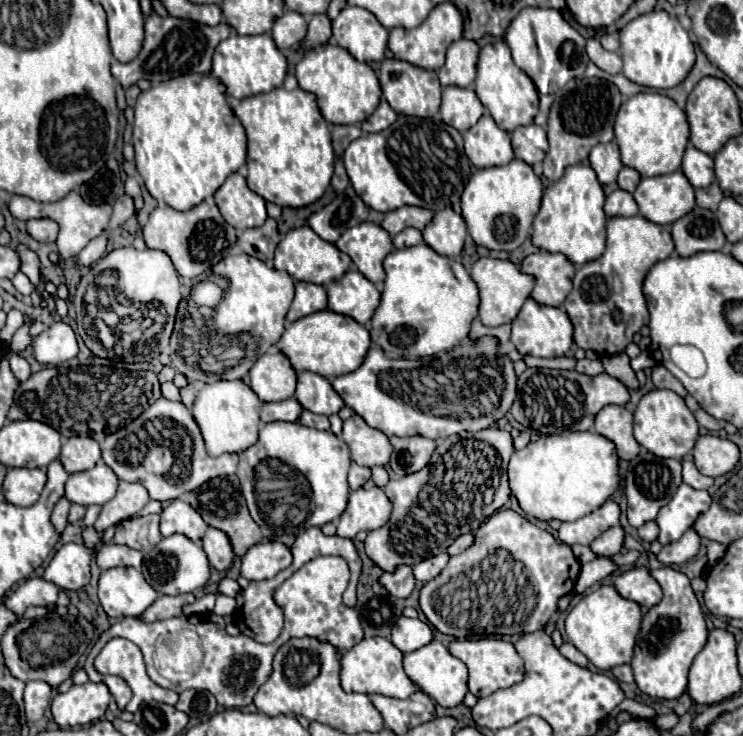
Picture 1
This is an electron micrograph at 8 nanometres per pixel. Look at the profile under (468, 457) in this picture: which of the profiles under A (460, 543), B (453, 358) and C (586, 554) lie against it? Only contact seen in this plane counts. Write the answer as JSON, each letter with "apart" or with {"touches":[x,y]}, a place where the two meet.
{"A":{"touches":[455,539]},"B":{"touches":[466,431]},"C":"apart"}

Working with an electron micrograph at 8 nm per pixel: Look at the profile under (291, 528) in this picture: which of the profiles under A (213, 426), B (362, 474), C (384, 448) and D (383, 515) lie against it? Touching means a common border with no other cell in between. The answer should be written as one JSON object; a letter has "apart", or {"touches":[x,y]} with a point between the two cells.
{"A":{"touches":[252,443]},"B":{"touches":[347,478]},"C":{"touches":[347,447]},"D":{"touches":[345,506]}}

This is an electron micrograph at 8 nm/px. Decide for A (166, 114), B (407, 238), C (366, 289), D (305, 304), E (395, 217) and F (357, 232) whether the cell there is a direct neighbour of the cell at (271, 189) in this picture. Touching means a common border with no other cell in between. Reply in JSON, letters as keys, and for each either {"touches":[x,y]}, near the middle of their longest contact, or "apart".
{"A":{"touches":[245,133]},"B":"apart","C":"apart","D":"apart","E":"apart","F":"apart"}

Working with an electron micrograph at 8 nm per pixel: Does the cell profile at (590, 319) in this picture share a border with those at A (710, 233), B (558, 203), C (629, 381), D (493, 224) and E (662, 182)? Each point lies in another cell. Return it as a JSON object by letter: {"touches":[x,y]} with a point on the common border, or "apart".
{"A":{"touches":[672,238]},"B":{"touches":[603,250]},"C":{"touches":[613,353]},"D":"apart","E":{"touches":[652,221]}}

